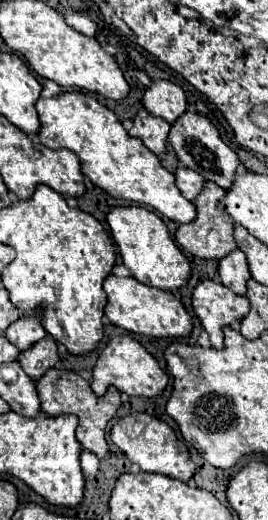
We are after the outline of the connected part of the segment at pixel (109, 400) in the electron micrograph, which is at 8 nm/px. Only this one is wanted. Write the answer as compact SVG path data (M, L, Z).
M52 368L40 380L36 380L36 388L38 388L38 396L42 400L42 412L44 414L48 414L48 416L76 414L80 418L76 438L82 444L82 448L94 452L98 458L108 456L110 450L108 450L104 428L108 426L108 422L112 420L112 416L116 414L116 410L120 406L120 392L114 386L108 388L104 396L96 396L90 388L90 382L80 378L76 372L64 370L64 368Z

